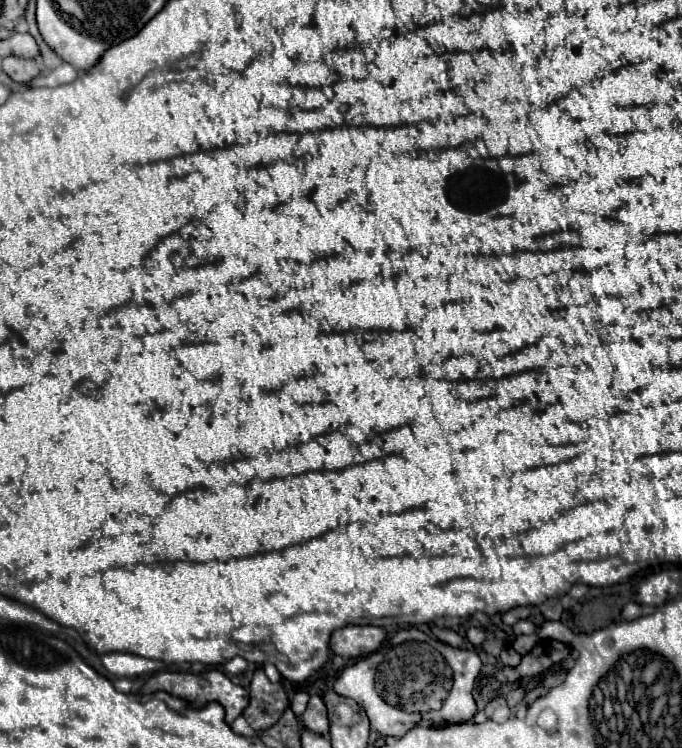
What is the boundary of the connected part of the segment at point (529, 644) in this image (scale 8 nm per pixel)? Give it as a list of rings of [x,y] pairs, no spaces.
[[[527,634],[527,636],[517,636],[515,640],[513,640],[513,648],[519,652],[519,654],[527,654],[533,646],[535,646],[535,642],[539,640],[539,636],[537,634]]]

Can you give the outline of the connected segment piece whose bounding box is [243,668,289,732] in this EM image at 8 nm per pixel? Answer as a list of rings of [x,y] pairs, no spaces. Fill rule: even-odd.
[[[259,668],[251,680],[251,702],[243,712],[249,726],[259,732],[271,728],[285,708],[289,706],[289,698],[281,684],[269,682],[263,668]]]

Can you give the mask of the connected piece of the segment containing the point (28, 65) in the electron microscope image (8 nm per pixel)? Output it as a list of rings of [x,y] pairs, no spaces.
[[[7,56],[3,58],[3,70],[17,82],[29,82],[39,74],[39,66],[31,58],[21,56]]]

